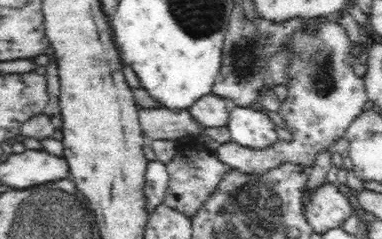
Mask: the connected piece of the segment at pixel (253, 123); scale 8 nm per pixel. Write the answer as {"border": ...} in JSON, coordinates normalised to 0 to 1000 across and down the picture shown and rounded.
{"border":[[[605,444],[597,544],[607,594],[649,619],[704,619],[725,594],[723,523],[686,460]]]}

